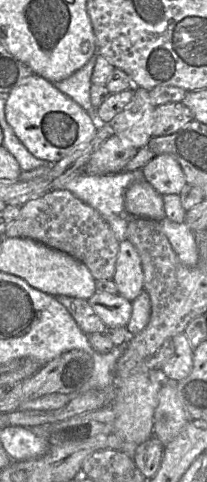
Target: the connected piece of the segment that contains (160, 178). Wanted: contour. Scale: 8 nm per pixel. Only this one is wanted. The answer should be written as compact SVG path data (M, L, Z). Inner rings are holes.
M161 154L142 168L142 175L159 194L180 194L186 185L185 174L178 161L170 154Z

